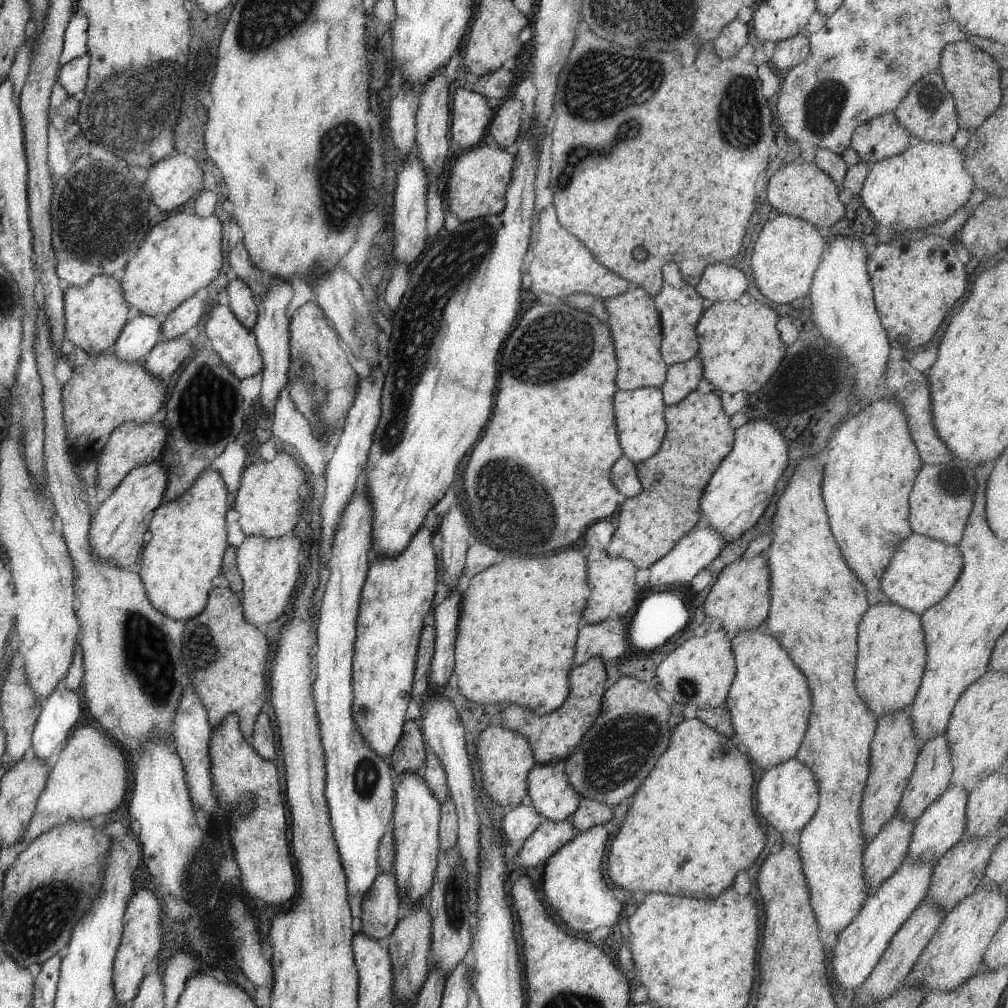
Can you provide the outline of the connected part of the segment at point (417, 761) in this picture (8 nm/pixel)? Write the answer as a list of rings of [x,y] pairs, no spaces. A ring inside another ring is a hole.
[[[406,720],[402,737],[398,740],[390,758],[386,760],[398,775],[417,772],[424,765],[426,754],[424,734],[417,721]]]

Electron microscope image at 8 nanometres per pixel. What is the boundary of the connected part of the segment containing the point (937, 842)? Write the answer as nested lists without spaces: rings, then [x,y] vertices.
[[[951,786],[940,798],[930,803],[924,814],[915,820],[907,856],[935,865],[956,843],[964,840],[968,791]]]

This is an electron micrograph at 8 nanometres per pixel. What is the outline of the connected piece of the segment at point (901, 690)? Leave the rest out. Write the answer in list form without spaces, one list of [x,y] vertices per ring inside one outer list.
[[[894,603],[868,607],[858,628],[856,690],[878,720],[910,708],[916,698],[925,664],[927,646],[921,616]]]

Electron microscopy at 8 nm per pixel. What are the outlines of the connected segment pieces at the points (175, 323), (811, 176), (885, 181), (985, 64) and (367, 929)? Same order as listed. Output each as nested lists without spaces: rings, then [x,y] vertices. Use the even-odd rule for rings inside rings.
[[[190,298],[189,301],[183,302],[172,313],[167,314],[162,320],[161,340],[170,340],[184,336],[190,328],[195,328],[198,320],[204,314],[204,304],[200,300]]]
[[[796,160],[776,170],[770,178],[768,202],[773,213],[786,214],[794,218],[802,218],[817,229],[832,227],[845,218],[846,198],[832,178],[822,171],[815,162]]]
[[[914,138],[911,144],[912,146],[902,154],[871,164],[862,191],[858,195],[868,212],[874,216],[875,223],[885,231],[920,234],[927,227],[944,222],[955,215],[960,208],[966,206],[970,195],[975,190],[974,178],[966,172],[966,166],[964,166],[964,149],[960,150],[946,142],[927,142],[920,138]]]
[[[959,41],[948,44],[942,50],[940,58],[939,74],[944,78],[945,88],[953,97],[960,129],[968,130],[974,133],[999,107],[1001,107],[1001,69],[996,63],[996,60],[984,52],[982,48],[974,46],[969,41]]]
[[[382,872],[375,878],[362,899],[361,932],[378,941],[392,934],[400,920],[398,910],[402,902],[393,872]]]

